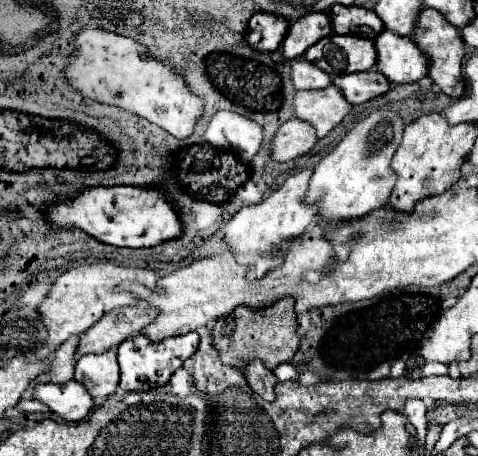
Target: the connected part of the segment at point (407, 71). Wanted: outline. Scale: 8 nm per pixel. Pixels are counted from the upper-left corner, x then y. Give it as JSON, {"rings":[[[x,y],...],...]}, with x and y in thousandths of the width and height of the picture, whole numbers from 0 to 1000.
{"rings":[[[812,66],[791,75],[782,149],[808,167],[816,184],[870,180],[891,167],[895,127],[870,105],[854,79],[833,79]]]}

